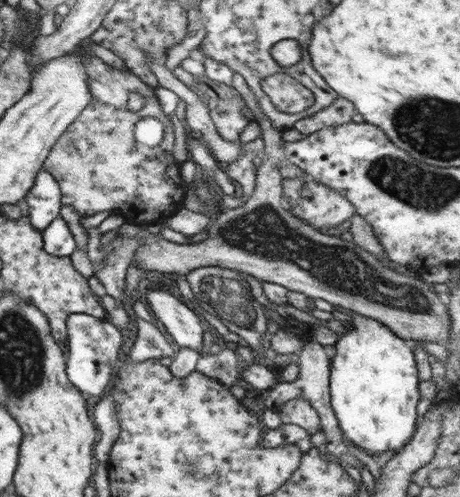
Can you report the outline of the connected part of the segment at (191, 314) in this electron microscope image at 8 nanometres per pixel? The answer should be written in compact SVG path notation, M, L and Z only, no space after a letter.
M149 289L145 298L153 315L177 348L191 348L200 352L205 321L199 318L196 311L186 307L166 289Z

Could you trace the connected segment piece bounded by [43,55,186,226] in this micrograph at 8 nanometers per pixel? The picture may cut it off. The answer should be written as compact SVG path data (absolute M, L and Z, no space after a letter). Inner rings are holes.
M83 56L83 63L89 78L92 100L62 133L43 166L59 184L61 204L73 206L82 217L112 210L112 214L123 216L127 223L138 226L169 219L183 206L186 194L184 180L181 178L181 165L172 158L174 124L160 110L152 88L148 88L148 83L137 75L129 71L122 73L99 57ZM130 92L138 92L146 99L142 110L134 112L126 108ZM146 117L156 118L164 124L164 140L160 146L166 146L166 154L160 152L160 146L153 147L152 154L142 154L142 158L138 154L104 154L106 144L118 144L118 148L122 150L136 150L138 141L130 138L134 138L136 123Z

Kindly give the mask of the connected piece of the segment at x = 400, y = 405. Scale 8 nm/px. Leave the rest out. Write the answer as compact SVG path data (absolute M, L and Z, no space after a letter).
M355 313L342 318L348 324L348 328L333 344L336 354L331 358L329 377L332 409L337 416L340 429L352 444L364 449L370 456L380 456L388 451L396 454L408 444L418 428L416 411L421 397L413 345L381 322L361 314Z

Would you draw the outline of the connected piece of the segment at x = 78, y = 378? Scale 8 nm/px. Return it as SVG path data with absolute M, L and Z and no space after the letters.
M89 314L70 315L68 337L69 380L82 393L91 397L93 404L104 397L104 389L113 382L112 372L118 366L118 350L124 342L120 330L110 320L103 320Z

